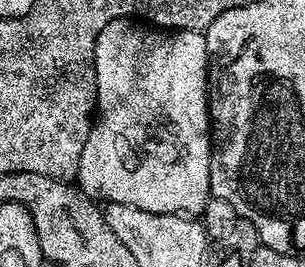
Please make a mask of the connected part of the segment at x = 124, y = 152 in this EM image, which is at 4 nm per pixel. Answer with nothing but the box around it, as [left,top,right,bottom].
[75,19,211,215]

